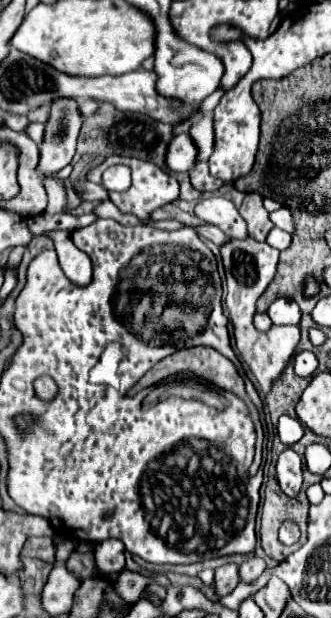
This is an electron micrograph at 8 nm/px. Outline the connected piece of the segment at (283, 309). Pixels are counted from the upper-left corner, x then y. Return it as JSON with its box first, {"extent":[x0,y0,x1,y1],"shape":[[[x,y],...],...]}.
{"extent":[268,297,300,325],"shape":[[[288,297],[276,299],[270,305],[268,315],[274,321],[274,325],[298,325],[298,321],[300,321],[298,303],[294,299],[288,299]]]}

